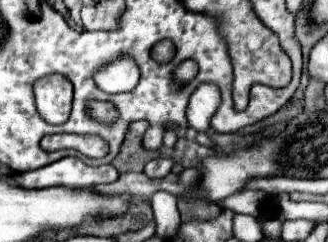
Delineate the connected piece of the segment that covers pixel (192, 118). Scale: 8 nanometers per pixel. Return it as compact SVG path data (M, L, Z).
M200 84L188 102L186 117L189 127L207 131L220 103L221 94L216 84Z

